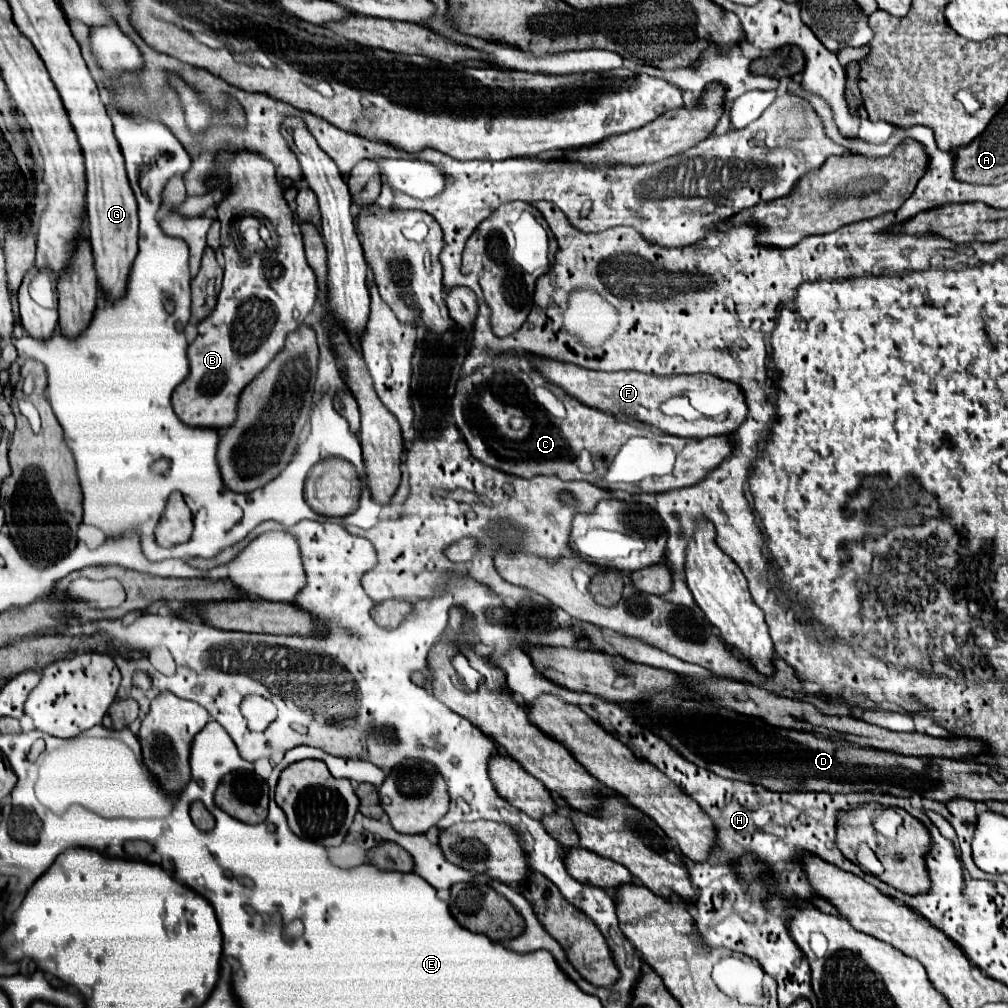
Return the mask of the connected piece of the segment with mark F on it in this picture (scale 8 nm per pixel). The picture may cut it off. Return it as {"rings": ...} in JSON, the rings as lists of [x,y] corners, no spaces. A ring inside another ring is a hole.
{"rings":[[[529,356],[529,362],[537,366],[537,370],[551,380],[553,384],[561,386],[569,396],[577,398],[579,402],[593,406],[603,412],[611,414],[623,414],[627,418],[633,418],[637,422],[649,424],[653,428],[659,428],[665,434],[681,436],[681,438],[707,438],[707,436],[727,436],[733,430],[741,426],[741,420],[747,416],[747,406],[741,390],[737,384],[719,380],[709,374],[697,374],[697,376],[651,376],[651,374],[641,374],[641,372],[595,372],[595,370],[585,370],[573,364],[541,358],[541,356]],[[673,396],[687,396],[691,406],[709,416],[707,420],[693,420],[687,422],[683,418],[673,418],[661,412],[661,404]],[[719,414],[727,414],[725,420],[715,422],[713,418]]]}

